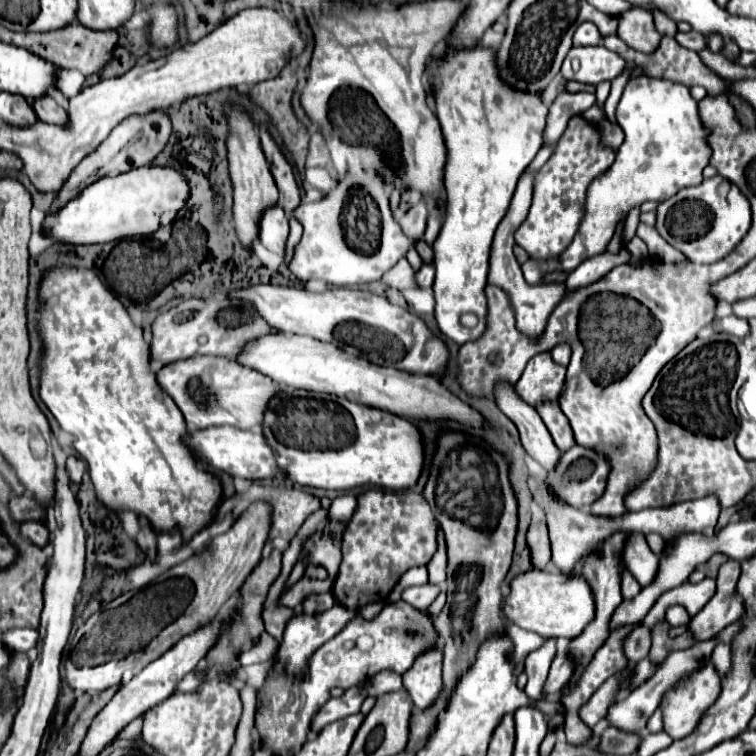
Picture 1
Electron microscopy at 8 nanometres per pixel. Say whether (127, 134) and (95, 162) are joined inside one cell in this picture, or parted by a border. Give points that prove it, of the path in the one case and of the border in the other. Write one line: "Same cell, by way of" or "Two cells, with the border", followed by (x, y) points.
Same cell, by way of (111, 151)

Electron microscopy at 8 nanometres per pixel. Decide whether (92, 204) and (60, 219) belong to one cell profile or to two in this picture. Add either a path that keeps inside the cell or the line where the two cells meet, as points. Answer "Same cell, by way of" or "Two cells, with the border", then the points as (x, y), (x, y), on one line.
Same cell, by way of (76, 219)

